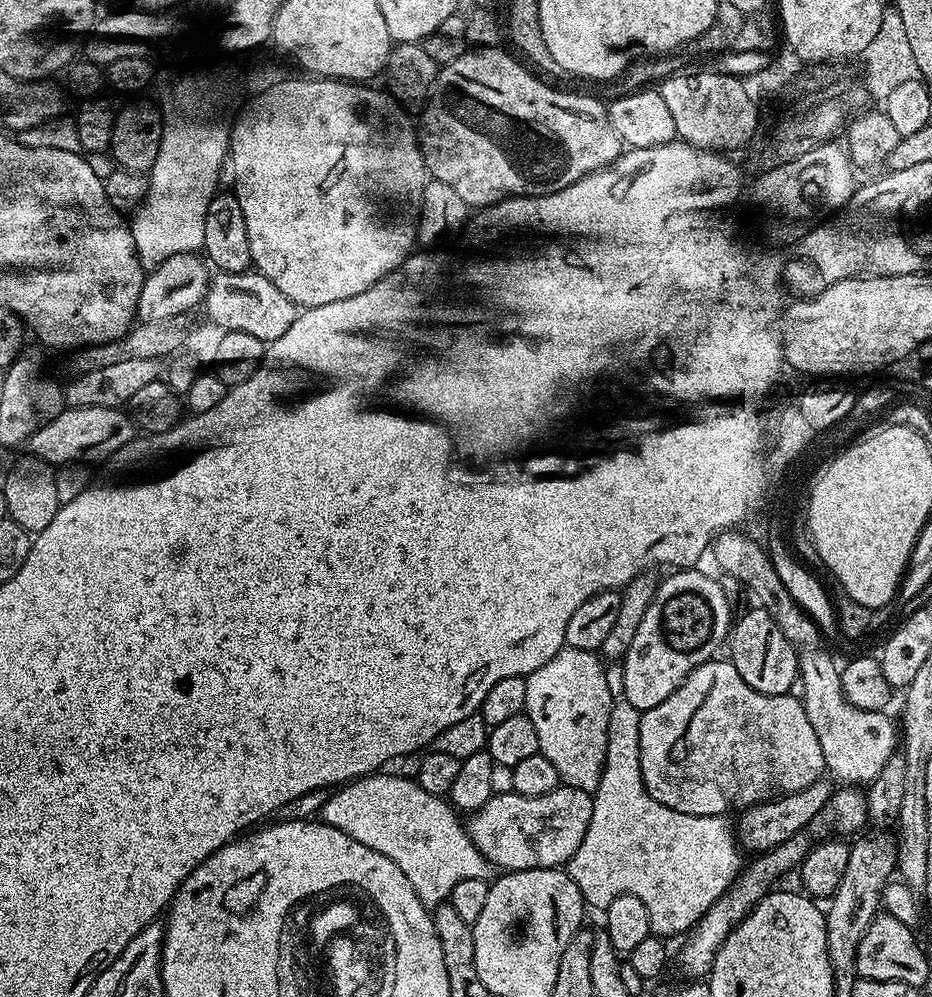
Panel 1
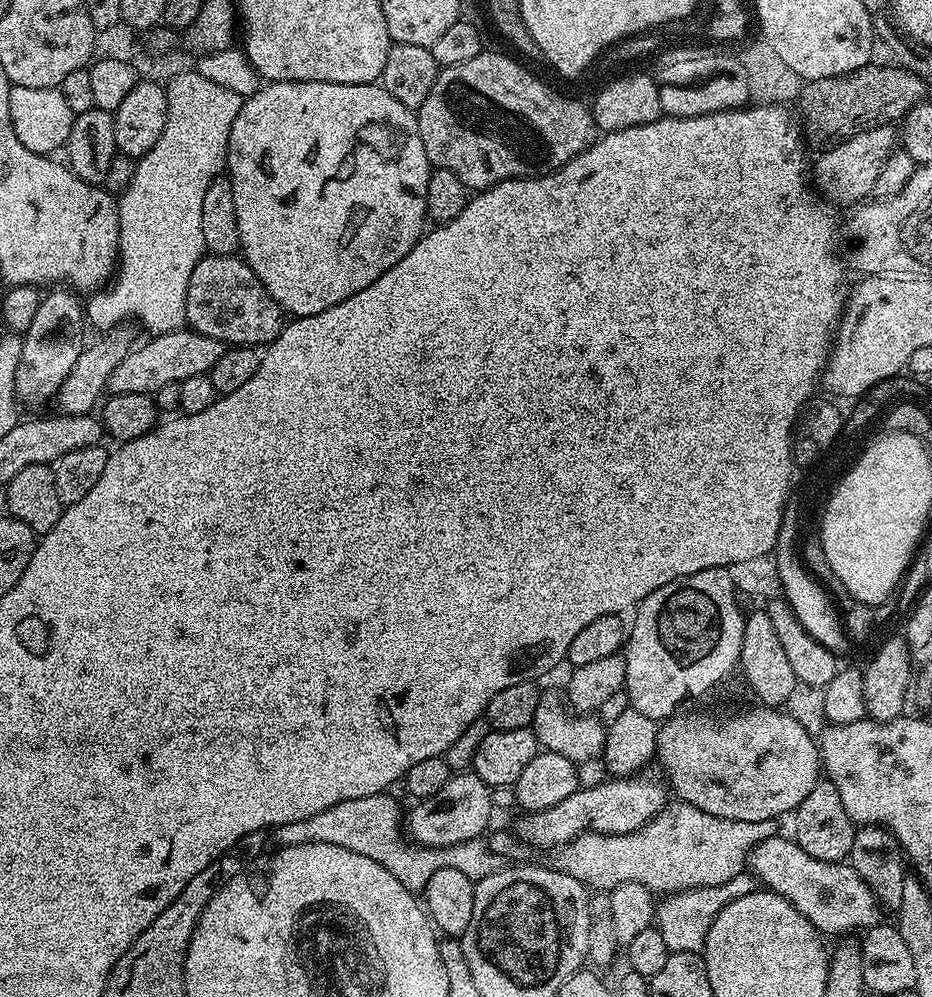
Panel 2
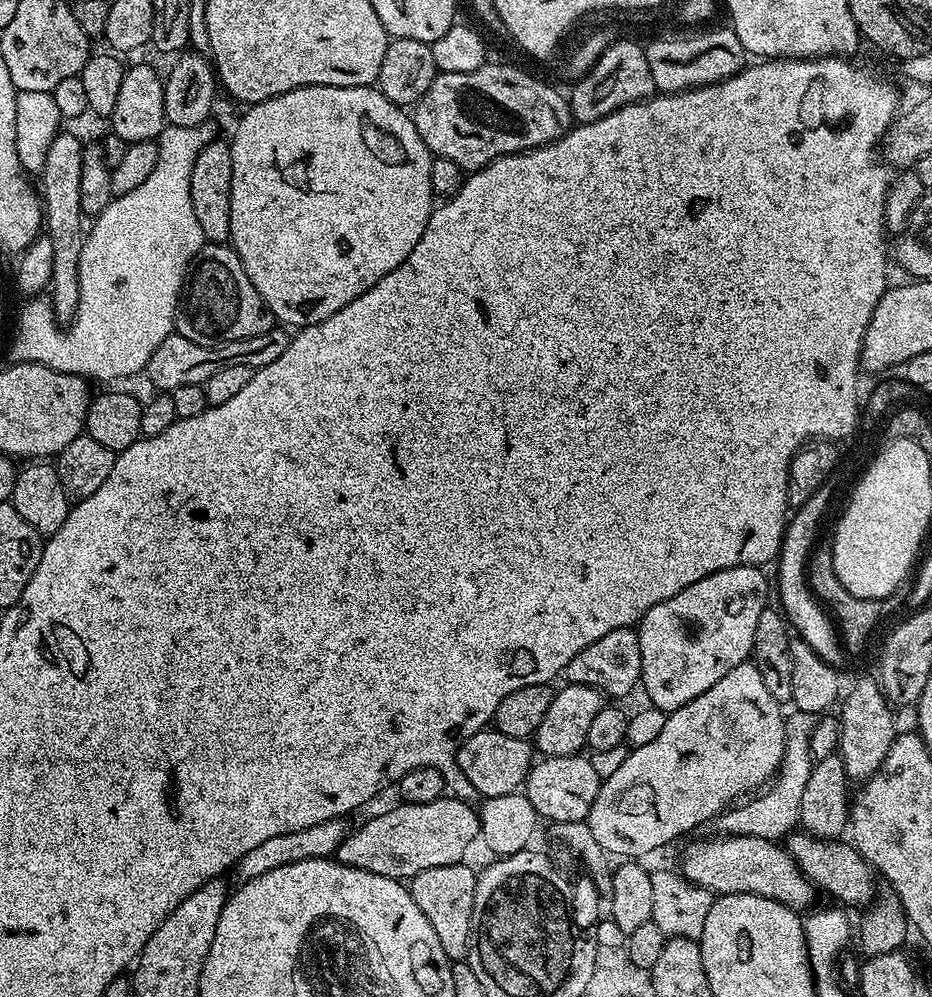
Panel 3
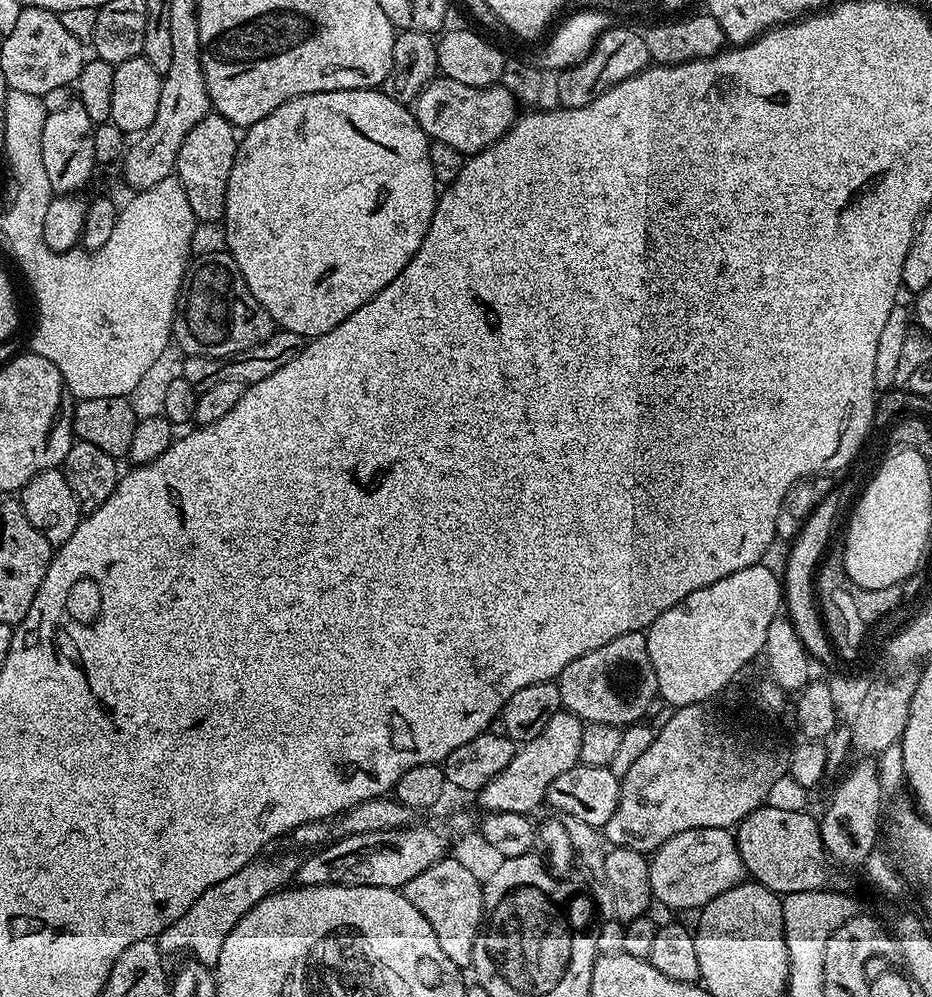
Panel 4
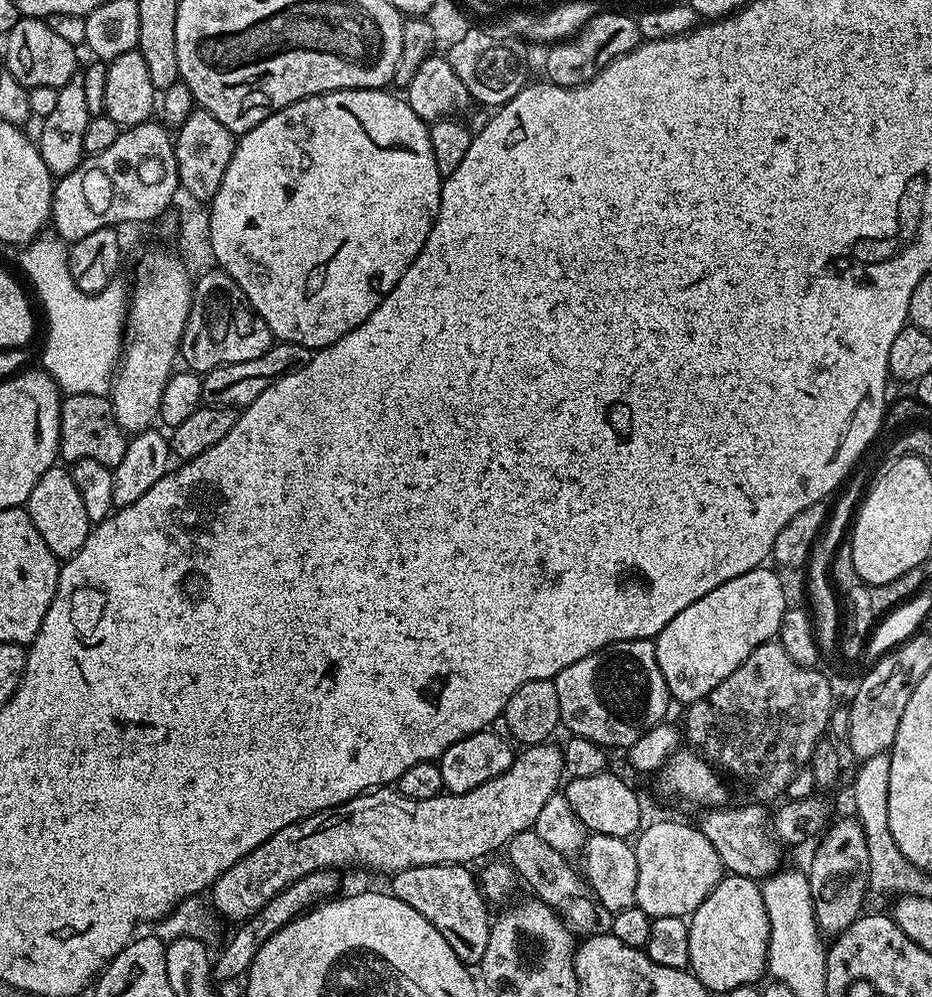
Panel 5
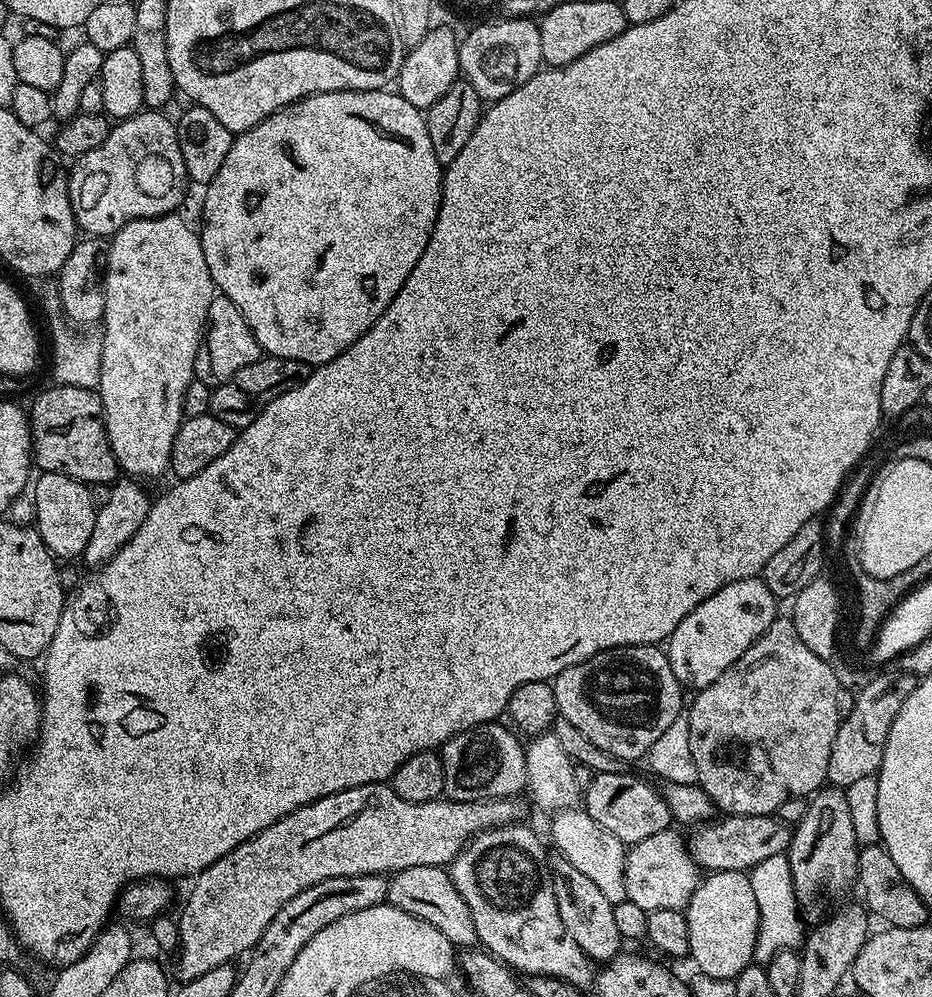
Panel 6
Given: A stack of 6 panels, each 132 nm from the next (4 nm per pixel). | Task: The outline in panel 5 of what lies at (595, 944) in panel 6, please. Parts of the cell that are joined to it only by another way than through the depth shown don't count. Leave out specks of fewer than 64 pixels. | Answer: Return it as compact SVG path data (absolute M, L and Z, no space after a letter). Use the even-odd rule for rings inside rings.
M535 830L519 832L506 846L507 863L521 881L528 883L533 897L542 900L560 914L560 919L568 925L569 930L577 937L603 936L612 931L613 913L610 913L596 901L596 895L588 887L587 880L572 869L569 857L558 854L554 846L542 842Z

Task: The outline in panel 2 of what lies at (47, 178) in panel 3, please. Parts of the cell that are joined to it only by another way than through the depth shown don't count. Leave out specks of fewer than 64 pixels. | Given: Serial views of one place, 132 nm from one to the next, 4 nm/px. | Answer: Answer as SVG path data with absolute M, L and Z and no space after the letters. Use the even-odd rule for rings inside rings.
M56 286L41 295L34 322L30 322L30 326L22 334L22 358L14 374L16 399L21 405L29 404L36 408L59 393L62 382L66 382L66 374L74 370L78 354L82 354L86 347L84 328L86 329L86 312L82 307L81 297L73 289Z

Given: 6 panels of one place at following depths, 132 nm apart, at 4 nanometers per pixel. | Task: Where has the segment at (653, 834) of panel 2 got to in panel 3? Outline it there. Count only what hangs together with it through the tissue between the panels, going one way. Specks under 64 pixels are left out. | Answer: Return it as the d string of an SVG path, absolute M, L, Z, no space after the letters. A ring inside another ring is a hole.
M792 710L785 715L786 746L778 775L767 785L766 790L745 799L739 806L733 806L716 817L714 824L715 827L720 827L721 833L734 836L757 836L780 842L797 831L800 823L799 810L802 794L805 793L806 782L809 781L814 765L810 742L817 719L817 713L814 712Z

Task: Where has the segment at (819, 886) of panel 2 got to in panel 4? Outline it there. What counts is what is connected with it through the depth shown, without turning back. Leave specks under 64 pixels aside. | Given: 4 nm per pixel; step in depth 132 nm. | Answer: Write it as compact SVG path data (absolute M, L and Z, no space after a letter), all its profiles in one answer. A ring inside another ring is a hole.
M691 828L656 849L649 861L653 899L676 910L703 909L718 894L745 883L736 837L726 828Z

